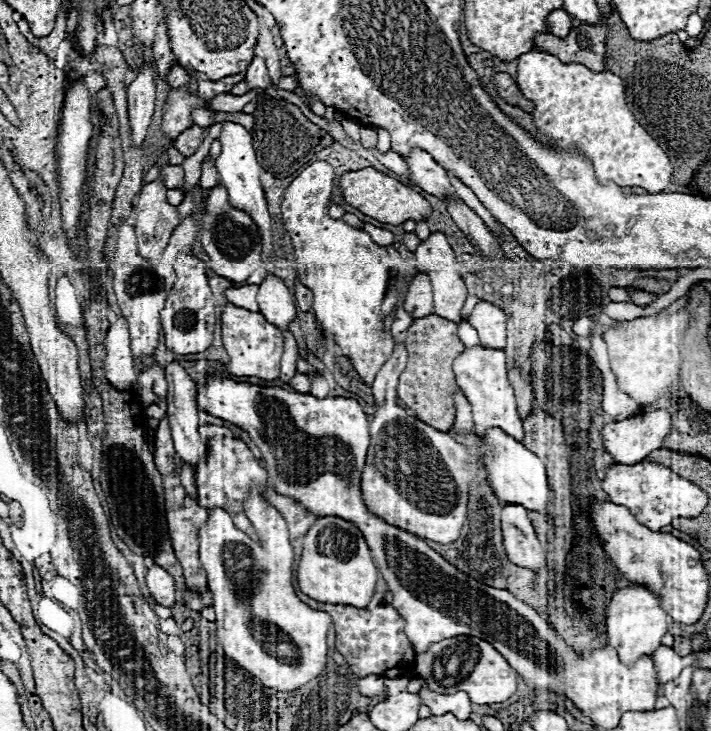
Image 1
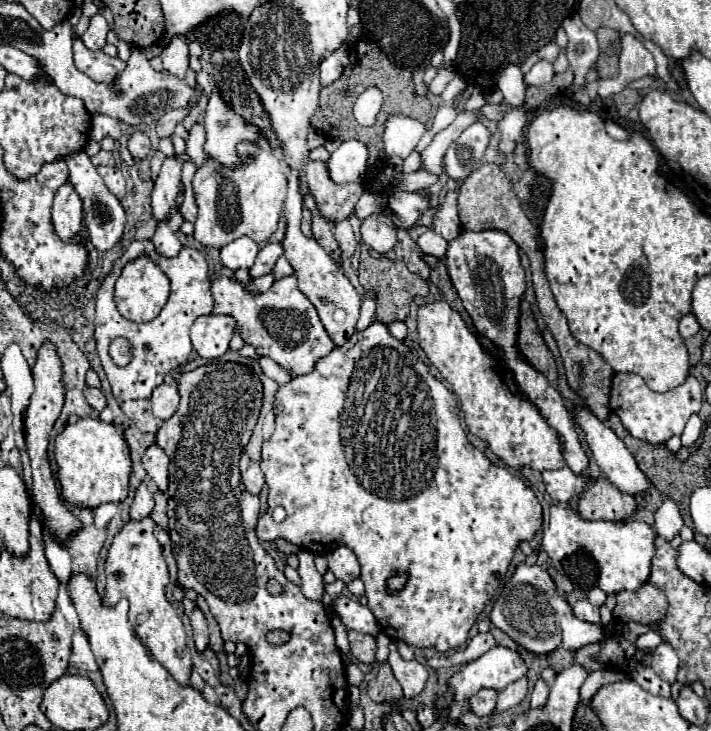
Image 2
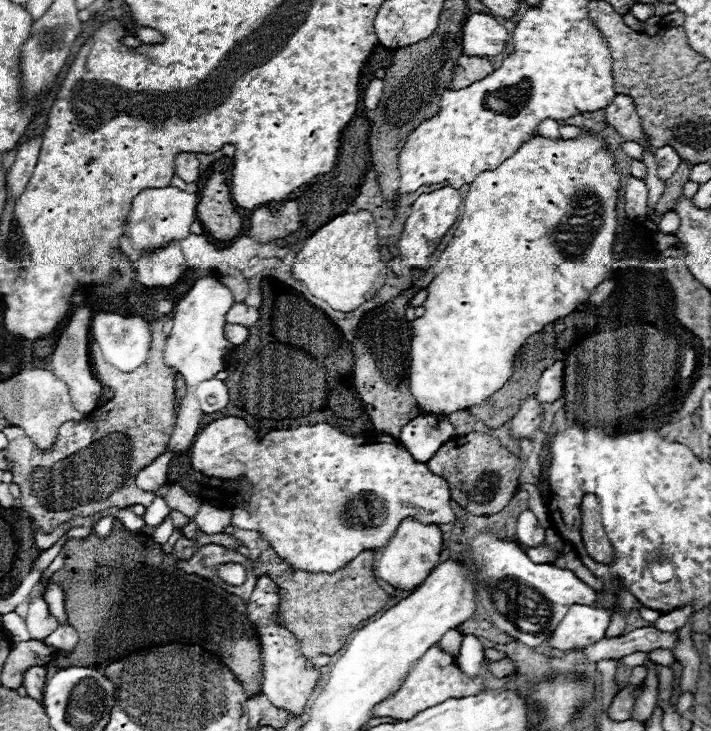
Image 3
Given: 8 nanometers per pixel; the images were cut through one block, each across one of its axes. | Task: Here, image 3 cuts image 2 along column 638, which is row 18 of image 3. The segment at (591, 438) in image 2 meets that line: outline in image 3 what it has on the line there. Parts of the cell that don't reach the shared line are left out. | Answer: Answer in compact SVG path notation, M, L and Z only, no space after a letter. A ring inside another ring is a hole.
M470 14L462 28L462 46L466 56L490 58L502 54L508 44L508 30L488 14Z

